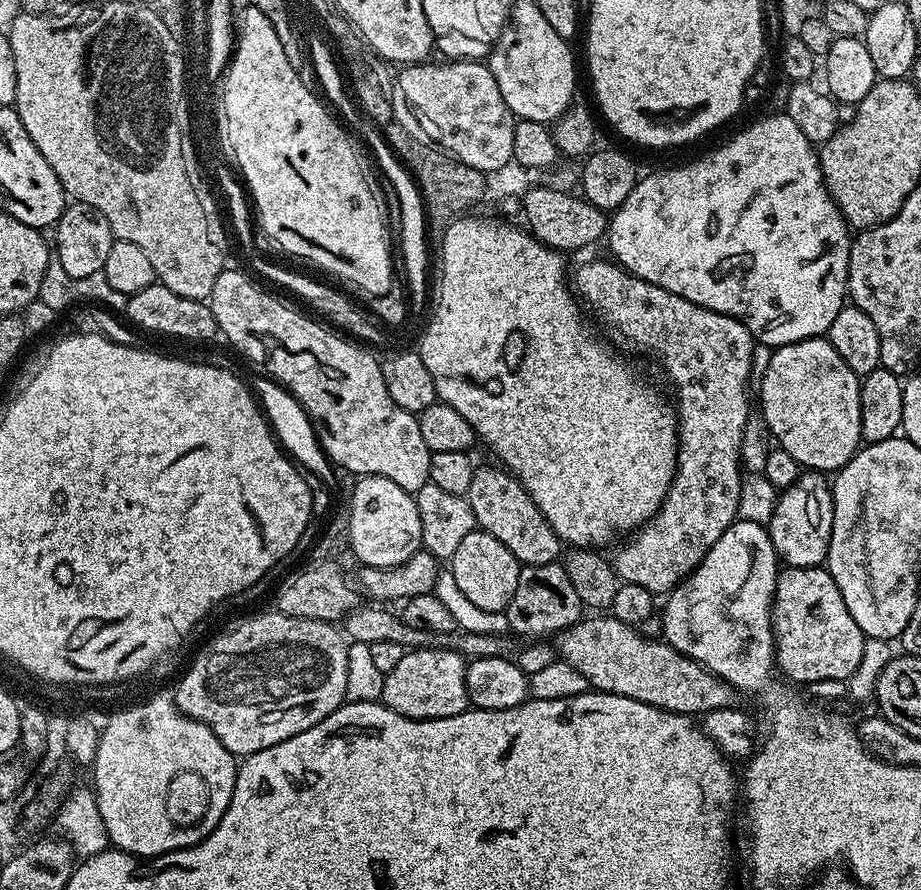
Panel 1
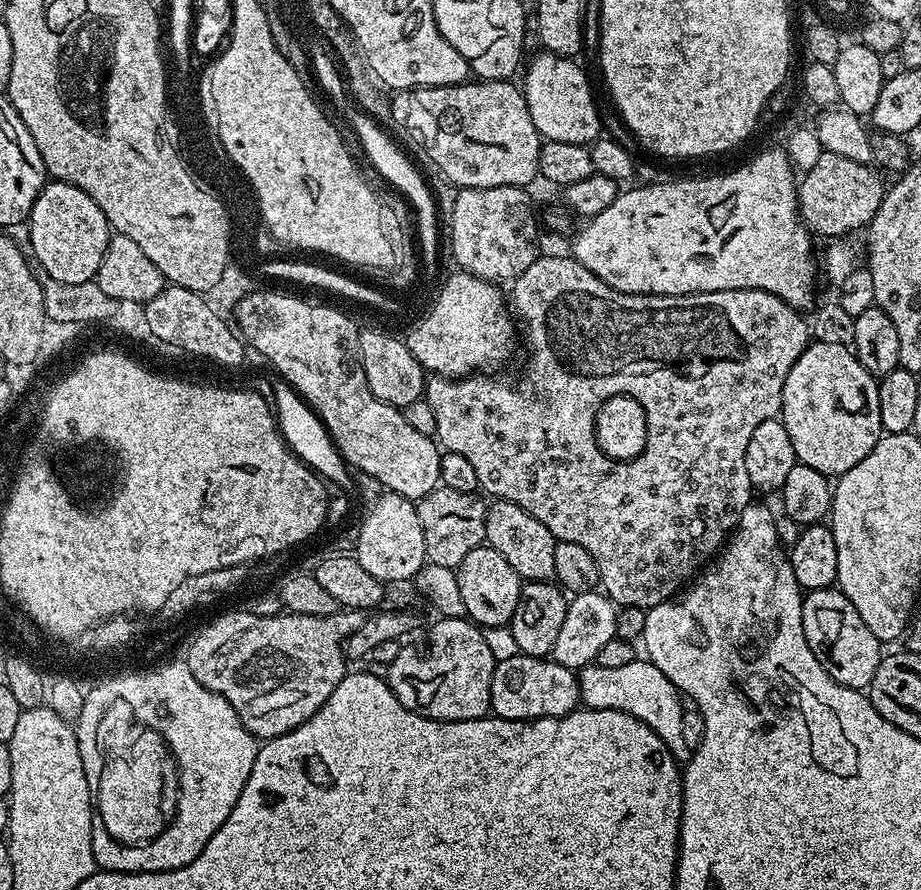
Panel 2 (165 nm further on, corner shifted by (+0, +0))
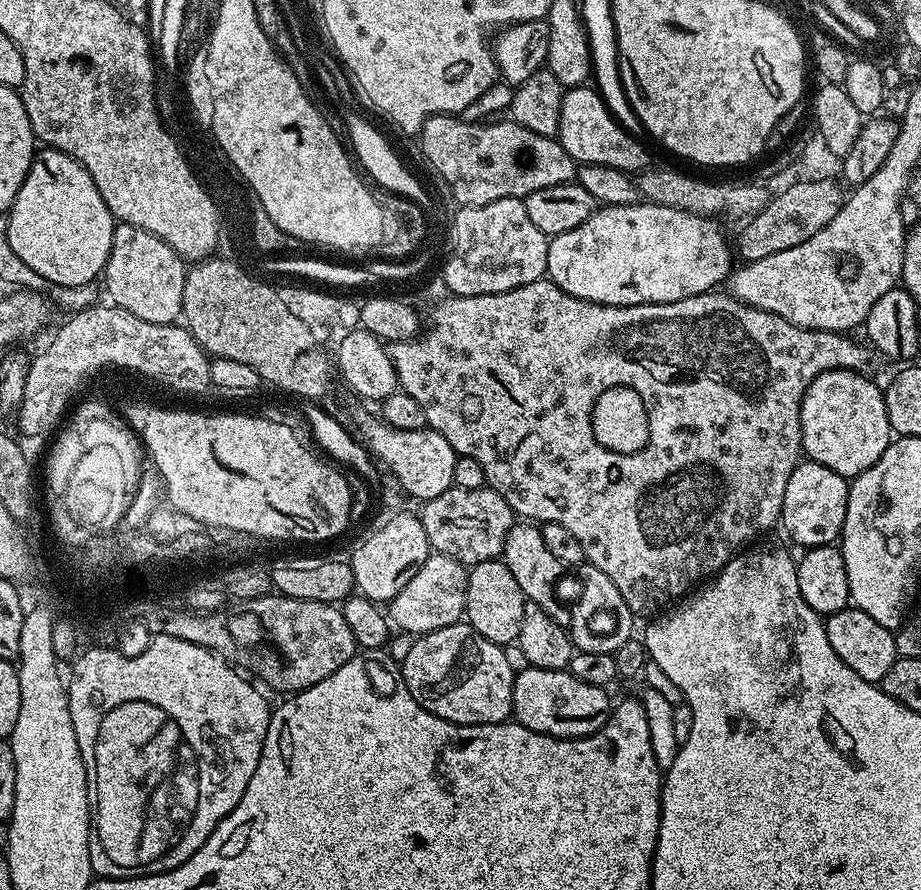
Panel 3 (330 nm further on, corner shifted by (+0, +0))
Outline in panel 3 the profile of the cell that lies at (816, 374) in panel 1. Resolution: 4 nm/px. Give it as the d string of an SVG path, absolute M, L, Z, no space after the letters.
M835 368L818 374L802 398L800 447L803 455L845 478L855 478L874 466L894 436L881 385L868 378L846 368Z

